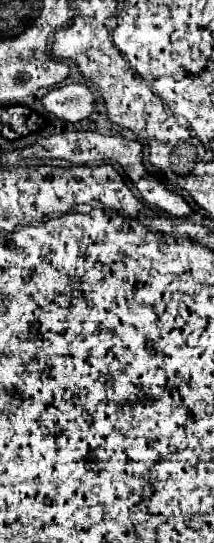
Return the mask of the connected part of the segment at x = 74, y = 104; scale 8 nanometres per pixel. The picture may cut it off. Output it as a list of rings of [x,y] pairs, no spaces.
[[[65,84],[49,90],[41,104],[43,108],[63,122],[79,122],[93,112],[93,94],[83,84]]]

